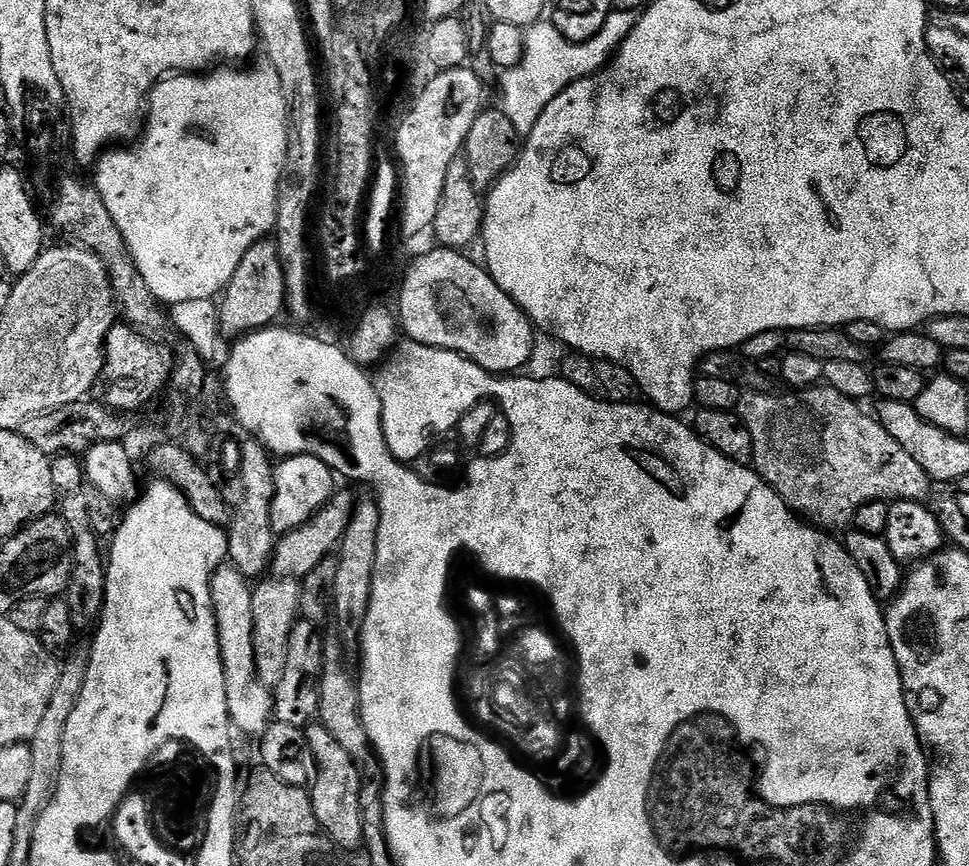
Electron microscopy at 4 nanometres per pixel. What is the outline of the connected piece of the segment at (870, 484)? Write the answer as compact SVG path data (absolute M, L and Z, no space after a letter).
M827 386L784 390L781 396L779 396L778 392L776 390L771 392L744 392L740 397L738 414L742 418L742 422L746 422L746 430L750 430L750 438L752 439L751 467L787 502L789 508L803 517L805 521L811 522L821 530L836 534L841 530L847 529L855 521L858 510L862 506L866 506L866 502L874 502L875 500L887 500L889 502L918 500L924 502L929 499L927 496L930 481L926 470L922 470L922 466L918 466L918 462L914 462L914 458L910 458L910 454L906 454L906 450L902 450L902 446L898 446L898 442L894 442L894 438L890 438L890 434L886 434L886 430L875 415L868 413L867 416L864 413L860 409L863 407L857 401L846 398L846 394L840 394L838 390Z

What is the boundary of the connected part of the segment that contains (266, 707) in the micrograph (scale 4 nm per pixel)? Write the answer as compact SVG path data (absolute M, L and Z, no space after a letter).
M221 566L212 573L212 609L216 615L228 716L238 732L260 736L271 723L274 696L256 674L256 624L252 589L253 585L233 566Z

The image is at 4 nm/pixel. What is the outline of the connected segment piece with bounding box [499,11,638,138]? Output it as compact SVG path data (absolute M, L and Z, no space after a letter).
M613 11L606 18L606 22L602 22L602 30L598 30L596 34L585 40L566 38L550 22L531 24L524 33L524 53L522 58L512 68L503 69L501 76L504 77L500 80L501 102L499 101L499 103L502 105L502 111L510 118L510 123L514 125L517 137L527 138L530 130L534 130L538 118L542 118L542 110L546 110L546 106L550 106L550 102L566 86L570 86L587 76L595 76L616 55L616 51L620 49L621 42L628 37L630 30L634 30L637 19L637 13Z

